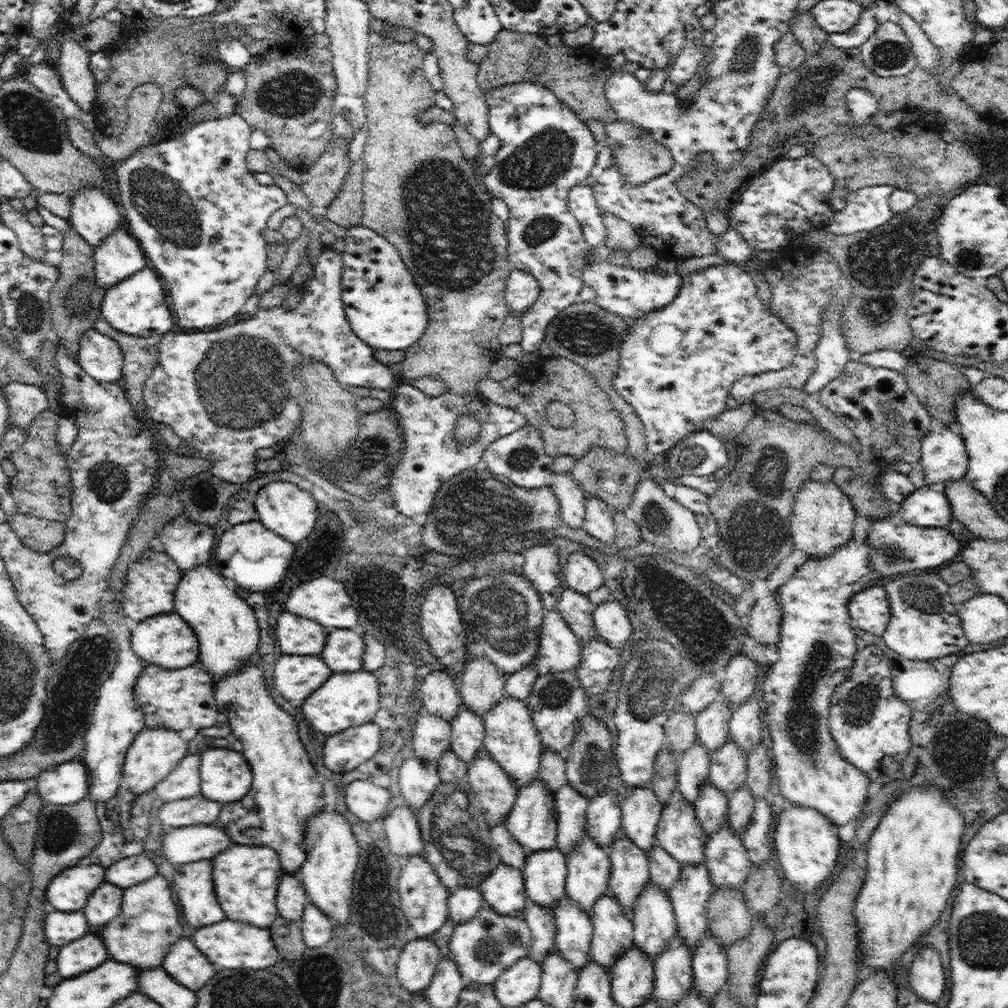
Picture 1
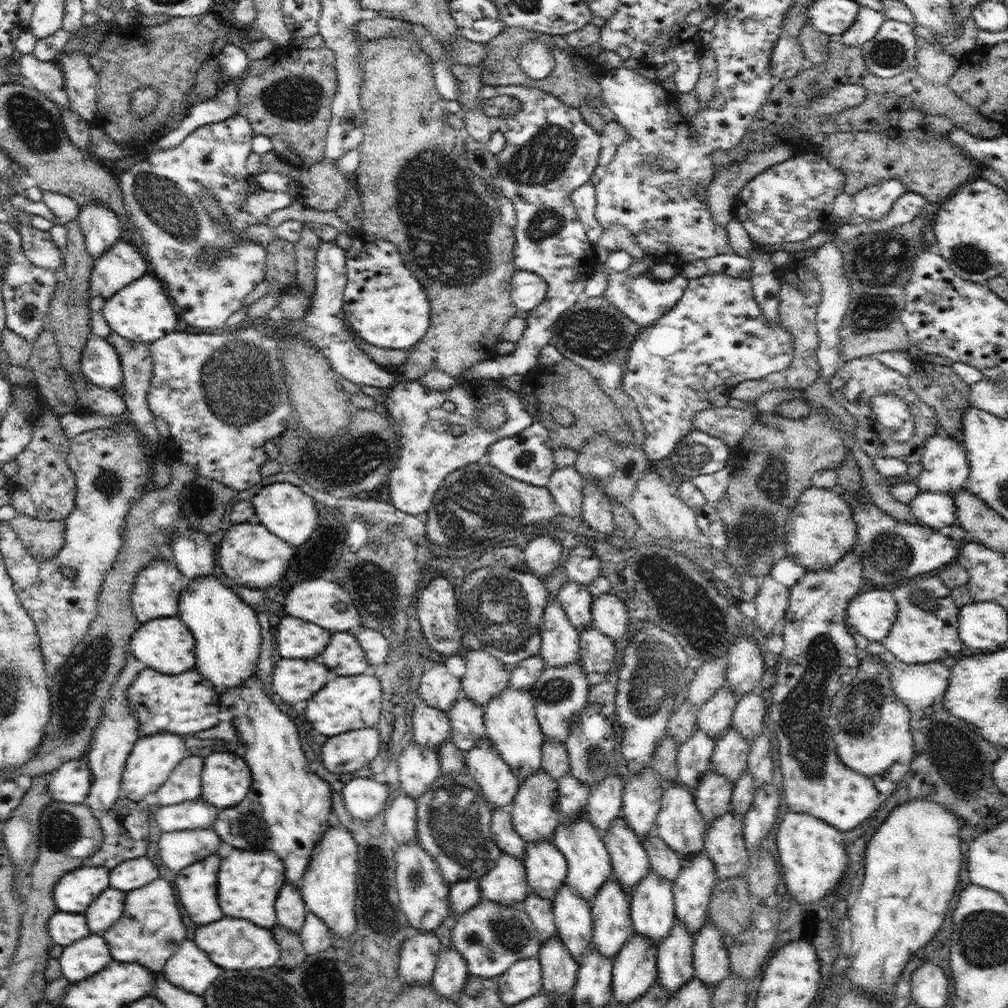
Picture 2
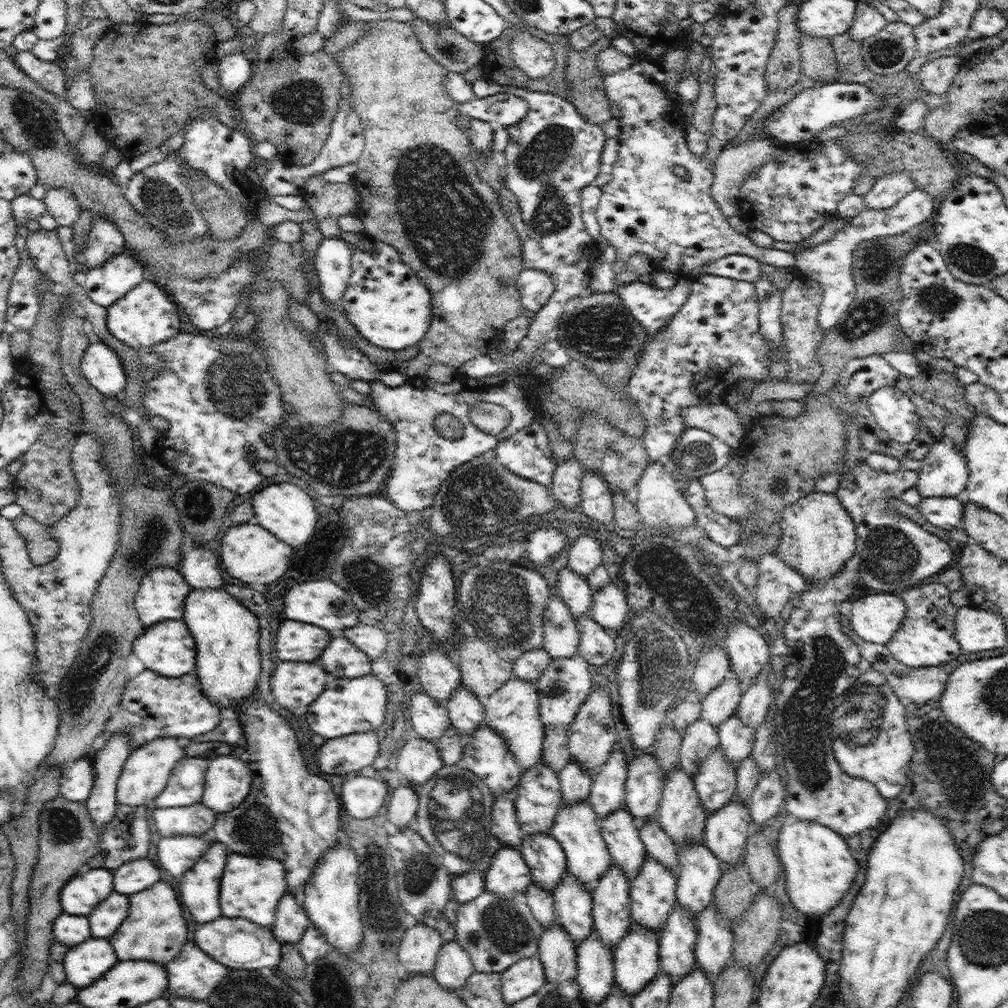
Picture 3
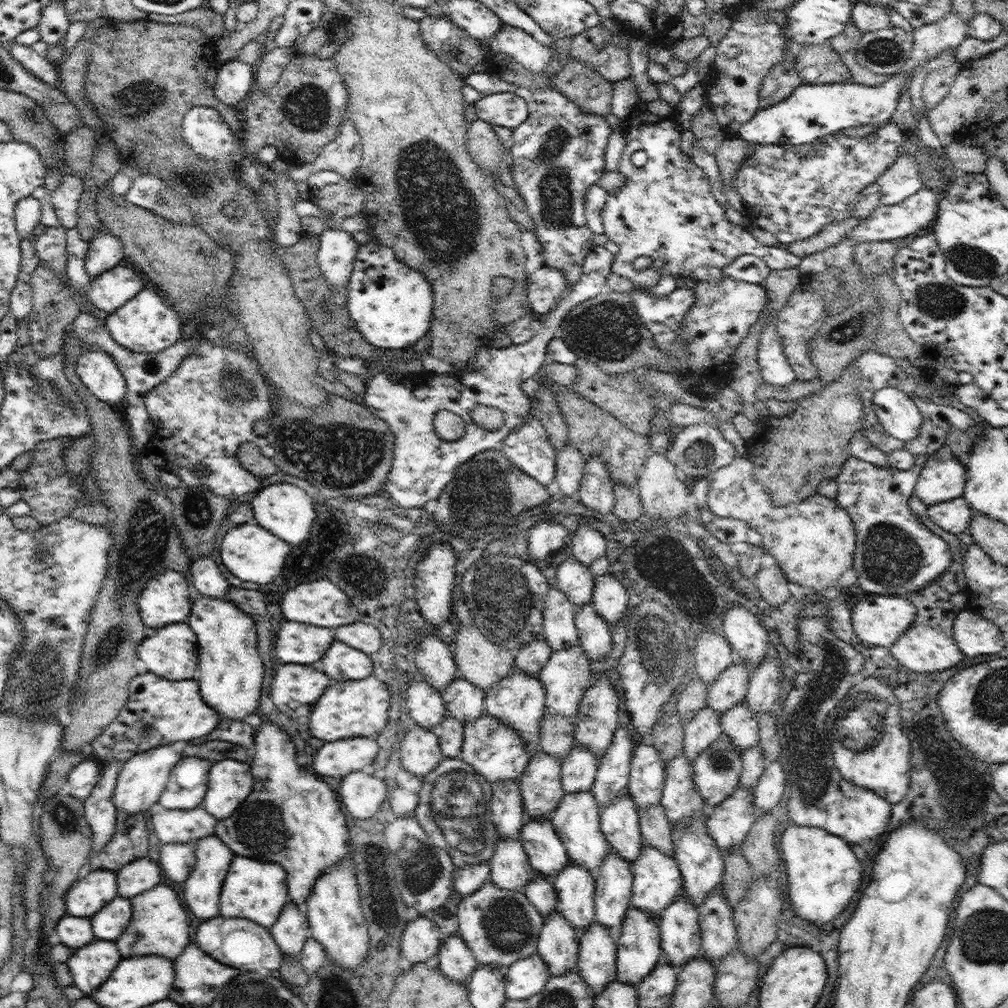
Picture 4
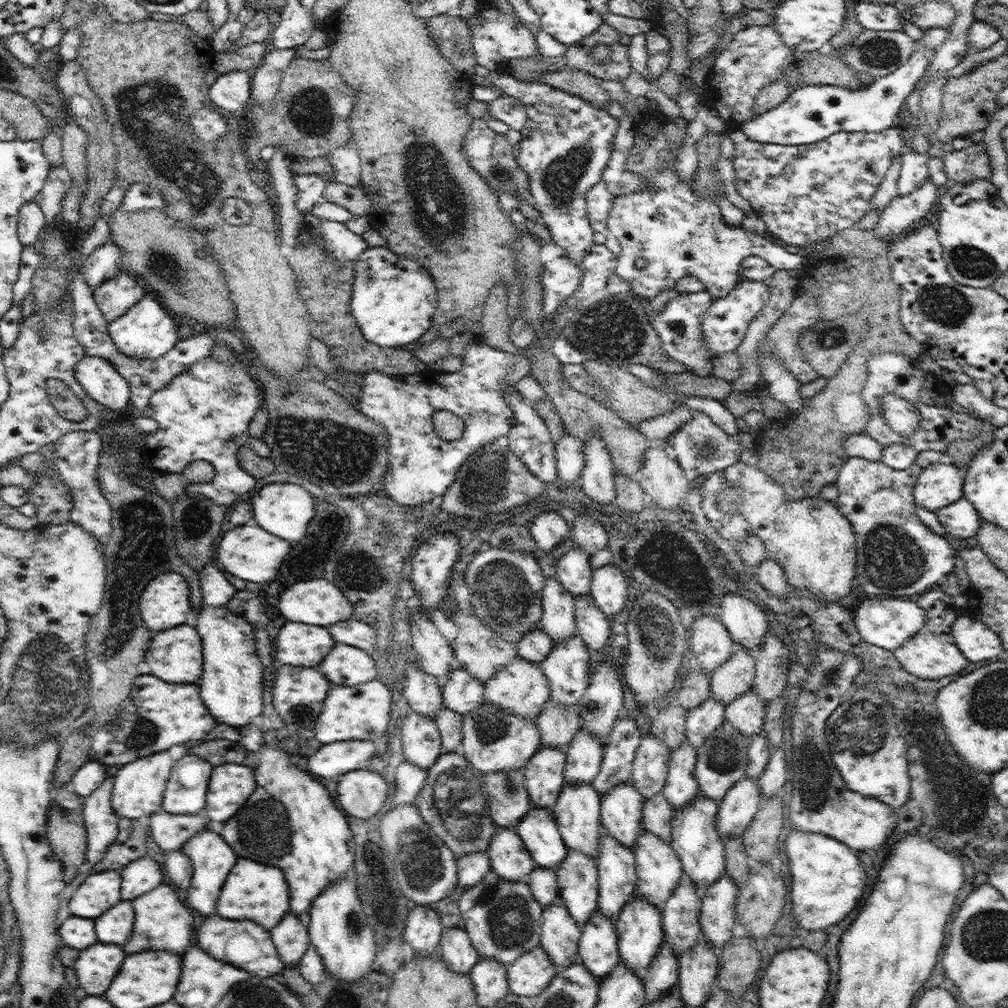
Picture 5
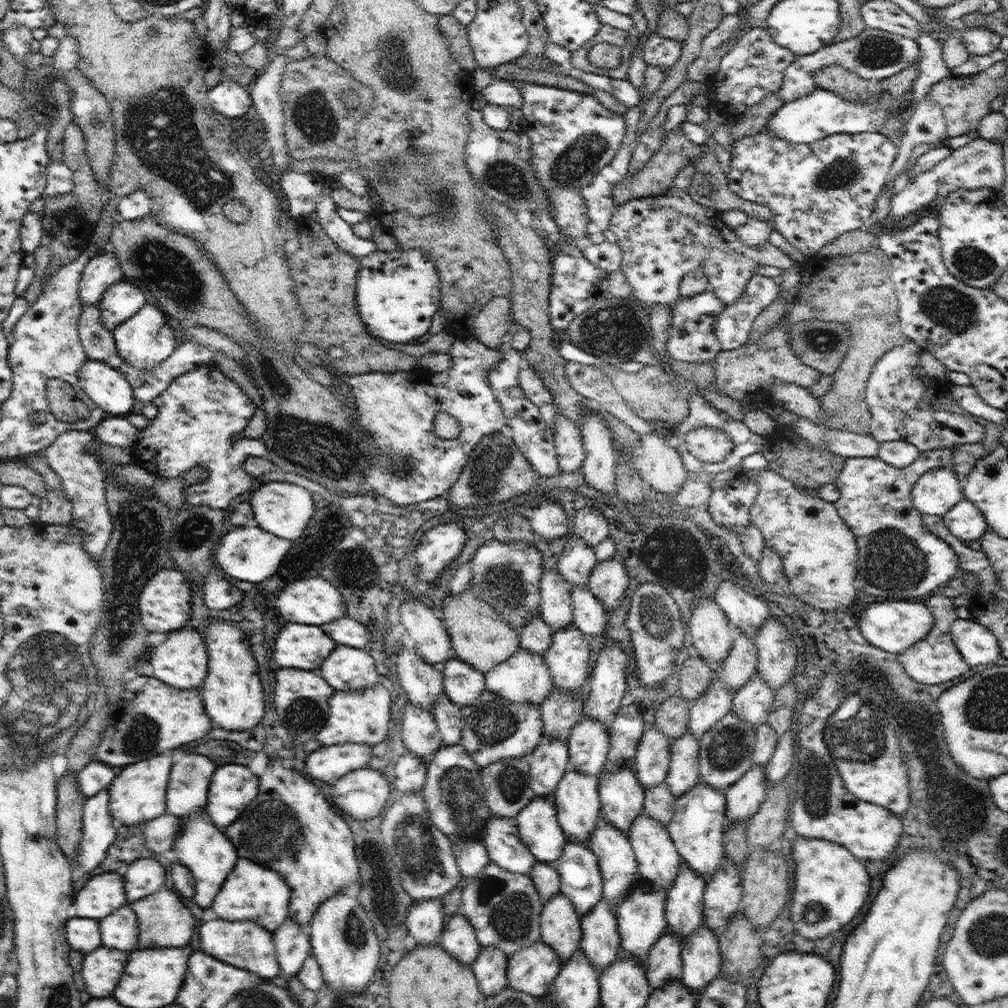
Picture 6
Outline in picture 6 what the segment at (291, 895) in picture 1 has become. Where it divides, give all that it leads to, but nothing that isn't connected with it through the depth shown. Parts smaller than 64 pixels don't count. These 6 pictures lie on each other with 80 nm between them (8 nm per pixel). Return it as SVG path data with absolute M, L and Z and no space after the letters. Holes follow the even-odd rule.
M288 918L274 932L272 938L276 944L276 952L278 952L277 960L282 972L281 976L286 979L290 979L290 976L297 976L297 972L302 969L302 964L311 955L307 930Z

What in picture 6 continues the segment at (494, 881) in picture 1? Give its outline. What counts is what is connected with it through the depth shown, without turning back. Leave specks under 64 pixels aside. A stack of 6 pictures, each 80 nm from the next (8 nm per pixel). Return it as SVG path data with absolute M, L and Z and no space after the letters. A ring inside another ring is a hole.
M491 815L482 842L487 848L489 860L495 865L511 873L530 875L536 862L535 856L520 840L515 820Z

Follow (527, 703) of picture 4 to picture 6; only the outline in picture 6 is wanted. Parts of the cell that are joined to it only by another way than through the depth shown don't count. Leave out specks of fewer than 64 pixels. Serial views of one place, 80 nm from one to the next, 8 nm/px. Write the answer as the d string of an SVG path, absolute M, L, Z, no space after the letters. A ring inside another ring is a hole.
M522 648L508 660L485 672L484 675L486 689L499 694L503 699L517 703L540 705L554 688L553 678L544 657Z

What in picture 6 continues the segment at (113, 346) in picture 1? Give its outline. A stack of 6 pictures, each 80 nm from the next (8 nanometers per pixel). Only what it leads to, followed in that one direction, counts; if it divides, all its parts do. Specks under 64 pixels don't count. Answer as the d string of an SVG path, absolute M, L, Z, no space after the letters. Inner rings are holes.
M88 359L80 369L79 385L107 416L125 416L132 411L132 385L118 370L100 360Z

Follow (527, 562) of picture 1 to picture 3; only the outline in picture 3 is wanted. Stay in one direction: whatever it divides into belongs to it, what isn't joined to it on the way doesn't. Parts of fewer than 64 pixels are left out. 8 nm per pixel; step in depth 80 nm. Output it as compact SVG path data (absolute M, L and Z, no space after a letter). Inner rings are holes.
M556 528L535 530L527 538L526 554L532 562L542 566L551 565L566 546L566 533Z

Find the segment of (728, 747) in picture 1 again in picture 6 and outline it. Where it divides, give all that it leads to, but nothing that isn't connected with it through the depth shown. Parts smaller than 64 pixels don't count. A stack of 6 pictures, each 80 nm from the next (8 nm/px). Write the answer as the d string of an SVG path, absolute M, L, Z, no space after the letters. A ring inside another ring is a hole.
M756 672L735 692L731 711L758 728L767 722L775 701L775 693L776 691L763 681L761 674Z

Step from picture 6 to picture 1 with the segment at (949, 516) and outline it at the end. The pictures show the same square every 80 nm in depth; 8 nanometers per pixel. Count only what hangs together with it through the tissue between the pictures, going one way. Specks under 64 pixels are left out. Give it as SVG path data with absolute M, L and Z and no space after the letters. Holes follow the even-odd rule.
M922 487L913 491L902 503L897 520L908 526L948 527L953 512L944 493Z

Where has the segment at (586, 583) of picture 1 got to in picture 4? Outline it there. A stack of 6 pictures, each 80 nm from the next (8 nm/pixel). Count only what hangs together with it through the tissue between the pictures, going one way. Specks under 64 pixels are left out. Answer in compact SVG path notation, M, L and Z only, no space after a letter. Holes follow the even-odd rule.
M584 520L584 524L574 534L571 534L571 539L572 557L576 557L581 565L589 568L594 561L605 555L604 536L598 530L594 530L590 523L587 524L587 520Z

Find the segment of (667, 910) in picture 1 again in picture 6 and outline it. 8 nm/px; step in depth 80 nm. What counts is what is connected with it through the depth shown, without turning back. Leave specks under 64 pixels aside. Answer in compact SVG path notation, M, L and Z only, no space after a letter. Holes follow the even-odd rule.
M642 812L634 819L627 837L637 860L640 881L650 883L654 888L670 888L676 878L682 858L671 839L669 830L660 821Z

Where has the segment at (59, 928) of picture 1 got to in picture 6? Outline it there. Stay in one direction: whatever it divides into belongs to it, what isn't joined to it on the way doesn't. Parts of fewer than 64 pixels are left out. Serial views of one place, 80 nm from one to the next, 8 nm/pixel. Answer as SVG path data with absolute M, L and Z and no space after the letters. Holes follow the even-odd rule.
M70 915L66 921L66 942L71 949L89 954L102 947L100 938L100 920Z

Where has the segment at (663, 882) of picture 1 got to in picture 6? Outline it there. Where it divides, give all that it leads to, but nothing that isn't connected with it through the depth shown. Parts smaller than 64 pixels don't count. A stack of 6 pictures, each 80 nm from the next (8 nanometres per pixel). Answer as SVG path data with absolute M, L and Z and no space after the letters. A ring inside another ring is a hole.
M665 782L657 784L645 790L643 814L654 817L667 828L672 815L675 813L673 808L676 799Z

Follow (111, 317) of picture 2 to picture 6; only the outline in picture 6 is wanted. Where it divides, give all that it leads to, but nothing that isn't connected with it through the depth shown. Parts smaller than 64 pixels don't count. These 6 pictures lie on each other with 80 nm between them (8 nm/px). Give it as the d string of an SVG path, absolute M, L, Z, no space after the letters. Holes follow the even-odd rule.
M148 302L132 318L117 326L112 332L119 355L138 369L155 368L164 362L178 346L174 329L171 327L170 316L160 312L160 308Z

